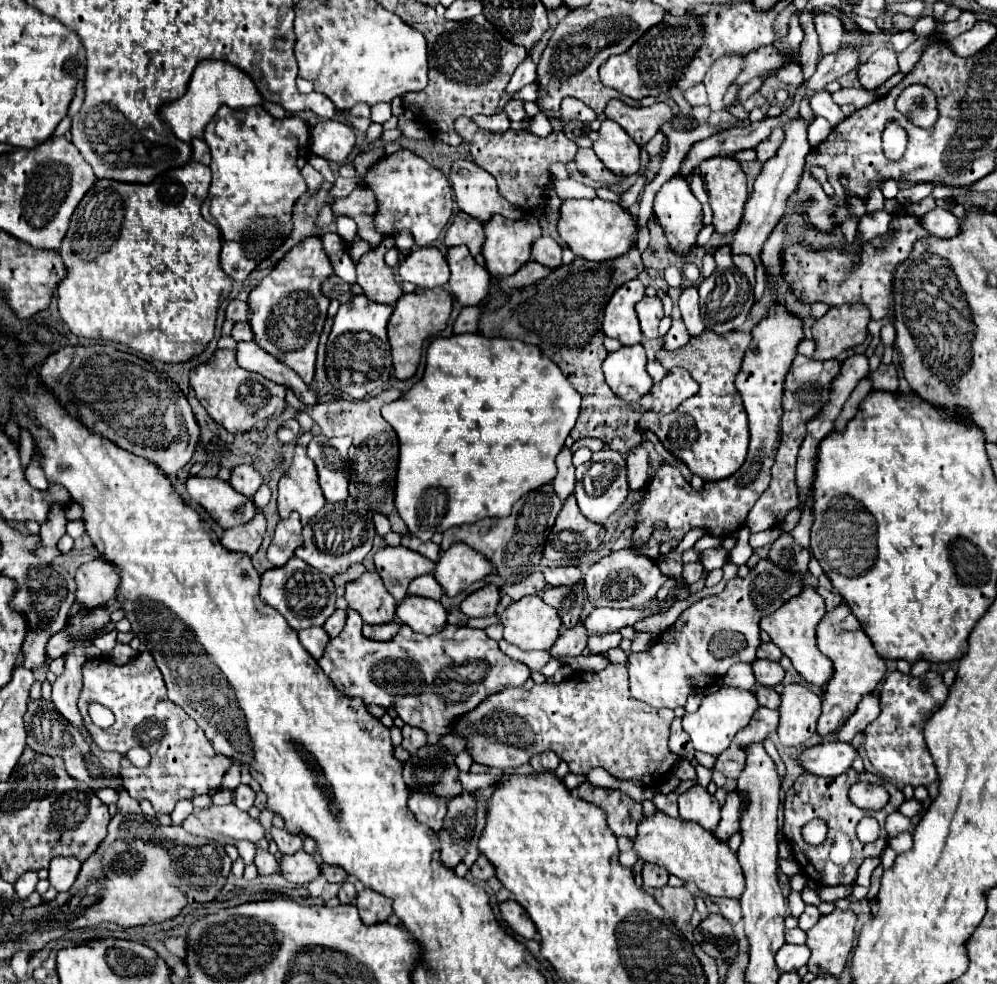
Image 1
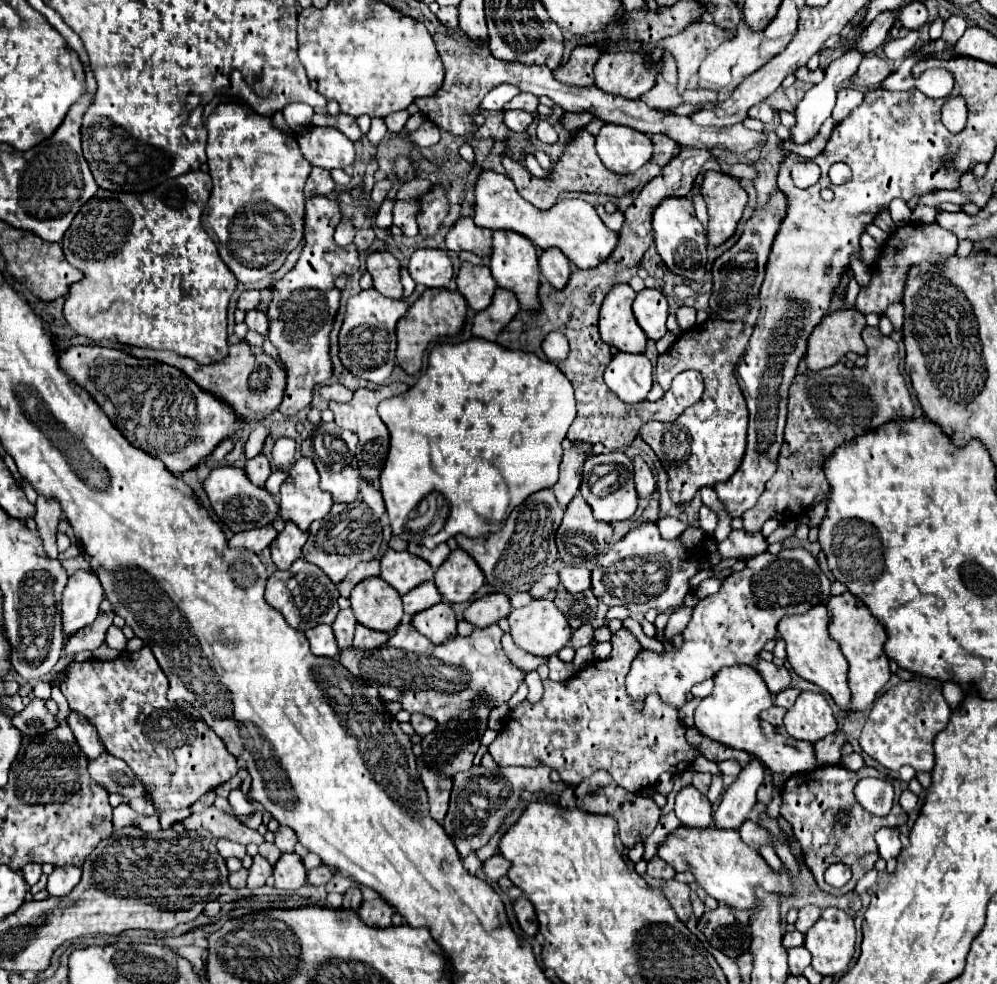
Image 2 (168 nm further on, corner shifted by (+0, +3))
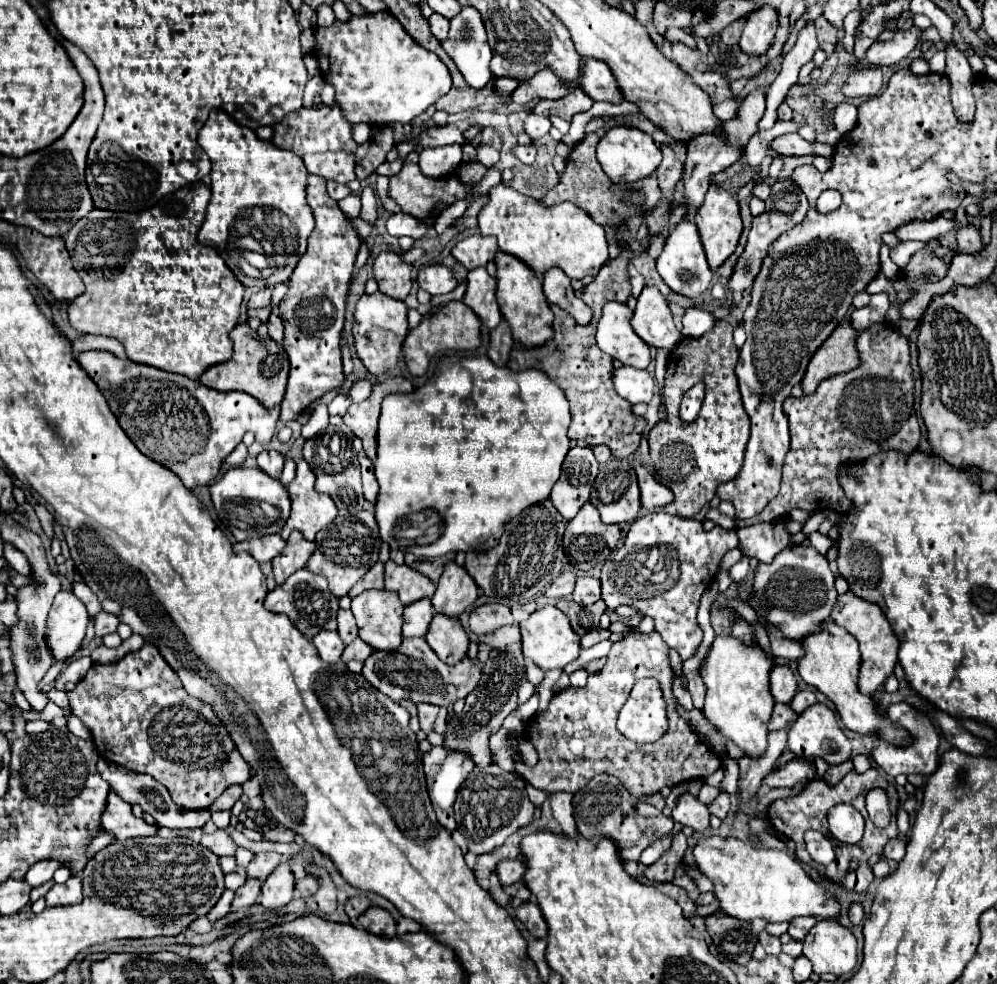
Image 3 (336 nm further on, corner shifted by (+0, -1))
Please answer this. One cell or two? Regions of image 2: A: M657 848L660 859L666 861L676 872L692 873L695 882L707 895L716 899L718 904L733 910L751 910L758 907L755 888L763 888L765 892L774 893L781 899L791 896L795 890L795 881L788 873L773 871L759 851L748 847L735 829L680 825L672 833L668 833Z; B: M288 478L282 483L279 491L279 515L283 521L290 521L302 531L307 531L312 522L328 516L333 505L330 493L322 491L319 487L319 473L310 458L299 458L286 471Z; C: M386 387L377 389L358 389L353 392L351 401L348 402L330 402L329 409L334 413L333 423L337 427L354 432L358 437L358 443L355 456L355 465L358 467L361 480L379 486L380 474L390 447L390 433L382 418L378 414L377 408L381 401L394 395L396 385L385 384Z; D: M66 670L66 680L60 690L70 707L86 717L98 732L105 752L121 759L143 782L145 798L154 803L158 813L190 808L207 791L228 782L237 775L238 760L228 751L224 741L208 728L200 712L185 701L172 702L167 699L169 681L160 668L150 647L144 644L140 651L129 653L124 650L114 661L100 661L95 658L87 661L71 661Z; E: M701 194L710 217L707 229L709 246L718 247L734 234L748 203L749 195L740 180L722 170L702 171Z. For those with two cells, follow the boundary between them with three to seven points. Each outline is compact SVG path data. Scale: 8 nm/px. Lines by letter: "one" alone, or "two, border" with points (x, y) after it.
A: one
B: one
C: one
D: one
E: one

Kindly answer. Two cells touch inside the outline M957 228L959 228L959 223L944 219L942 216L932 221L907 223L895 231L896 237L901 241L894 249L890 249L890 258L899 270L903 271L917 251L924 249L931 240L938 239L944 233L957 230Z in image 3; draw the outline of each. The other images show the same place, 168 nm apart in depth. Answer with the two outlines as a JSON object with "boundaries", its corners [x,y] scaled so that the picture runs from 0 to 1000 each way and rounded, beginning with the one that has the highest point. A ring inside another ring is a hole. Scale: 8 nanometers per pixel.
{"boundaries":[[[[942,220],[935,225],[915,225],[898,235],[899,241],[906,245],[929,245],[941,243],[947,237],[957,235],[962,232],[962,227],[952,225]]],[[[903,245],[897,253],[893,253],[893,262],[902,271],[902,274],[906,275],[914,261],[920,255],[927,253],[931,247],[929,245]]]]}

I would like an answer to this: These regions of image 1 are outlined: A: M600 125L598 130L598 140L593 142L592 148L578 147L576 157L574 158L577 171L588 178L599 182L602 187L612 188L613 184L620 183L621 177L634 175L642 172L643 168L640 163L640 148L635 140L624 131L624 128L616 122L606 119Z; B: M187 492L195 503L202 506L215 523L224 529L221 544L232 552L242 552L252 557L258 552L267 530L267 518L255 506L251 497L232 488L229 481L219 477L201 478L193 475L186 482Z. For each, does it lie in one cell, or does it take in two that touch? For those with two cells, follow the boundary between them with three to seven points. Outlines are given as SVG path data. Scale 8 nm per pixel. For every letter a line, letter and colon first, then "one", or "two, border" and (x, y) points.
A: two, border (592, 147), (595, 156), (609, 170), (620, 177)
B: two, border (258, 510), (246, 523), (224, 530)

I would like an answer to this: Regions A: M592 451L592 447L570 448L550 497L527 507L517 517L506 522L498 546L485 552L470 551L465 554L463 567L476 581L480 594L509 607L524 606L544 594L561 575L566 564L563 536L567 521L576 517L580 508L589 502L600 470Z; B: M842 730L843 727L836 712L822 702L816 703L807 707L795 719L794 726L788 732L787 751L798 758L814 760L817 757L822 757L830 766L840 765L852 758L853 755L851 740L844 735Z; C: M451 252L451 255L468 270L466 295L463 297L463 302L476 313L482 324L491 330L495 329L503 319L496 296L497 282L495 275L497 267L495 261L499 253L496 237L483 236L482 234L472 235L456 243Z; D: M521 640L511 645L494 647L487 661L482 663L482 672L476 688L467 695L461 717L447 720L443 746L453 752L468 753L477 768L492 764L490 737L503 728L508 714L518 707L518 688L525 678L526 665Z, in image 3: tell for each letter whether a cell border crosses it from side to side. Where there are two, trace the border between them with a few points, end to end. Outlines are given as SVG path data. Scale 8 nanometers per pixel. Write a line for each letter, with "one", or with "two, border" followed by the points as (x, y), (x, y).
A: two, border (549, 497), (551, 504), (566, 522)
B: one
C: two, border (468, 272), (476, 266), (483, 267), (494, 277)
D: one

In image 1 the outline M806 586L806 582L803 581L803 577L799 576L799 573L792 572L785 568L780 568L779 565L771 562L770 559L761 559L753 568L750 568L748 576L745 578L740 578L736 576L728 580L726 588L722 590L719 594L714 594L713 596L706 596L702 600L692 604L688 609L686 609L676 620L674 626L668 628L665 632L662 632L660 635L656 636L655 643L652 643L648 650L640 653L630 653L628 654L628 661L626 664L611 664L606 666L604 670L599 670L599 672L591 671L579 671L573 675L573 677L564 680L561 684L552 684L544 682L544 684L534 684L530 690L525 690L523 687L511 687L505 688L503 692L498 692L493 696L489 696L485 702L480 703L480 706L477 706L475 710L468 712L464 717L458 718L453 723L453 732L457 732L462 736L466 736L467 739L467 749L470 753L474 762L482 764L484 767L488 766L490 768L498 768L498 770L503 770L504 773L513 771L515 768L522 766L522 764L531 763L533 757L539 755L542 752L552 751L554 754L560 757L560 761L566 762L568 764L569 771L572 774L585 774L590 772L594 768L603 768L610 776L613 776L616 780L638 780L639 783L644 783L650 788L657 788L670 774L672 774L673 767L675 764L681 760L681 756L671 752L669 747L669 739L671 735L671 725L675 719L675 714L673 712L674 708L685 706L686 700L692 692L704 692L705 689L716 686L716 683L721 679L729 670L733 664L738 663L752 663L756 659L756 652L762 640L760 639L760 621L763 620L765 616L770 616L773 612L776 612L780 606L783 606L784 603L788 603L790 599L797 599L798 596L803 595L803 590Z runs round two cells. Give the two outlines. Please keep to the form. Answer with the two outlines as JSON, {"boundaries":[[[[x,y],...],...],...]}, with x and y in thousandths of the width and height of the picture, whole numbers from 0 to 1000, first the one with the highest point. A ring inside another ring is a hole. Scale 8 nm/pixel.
{"boundaries":[[[[763,568],[755,577],[752,577],[750,585],[747,587],[742,587],[738,585],[730,589],[728,593],[728,598],[724,600],[721,604],[716,604],[715,606],[708,606],[704,608],[704,610],[700,610],[700,612],[694,614],[690,619],[688,619],[678,630],[676,636],[670,638],[667,642],[664,642],[662,645],[658,646],[657,653],[654,653],[650,661],[642,664],[632,664],[630,665],[629,679],[631,681],[631,702],[638,711],[642,711],[647,713],[648,715],[656,718],[656,720],[668,720],[674,721],[687,717],[688,711],[694,703],[706,703],[707,700],[718,697],[718,694],[721,690],[723,690],[731,681],[735,675],[740,674],[754,674],[756,670],[758,670],[758,663],[762,654],[764,654],[764,650],[762,649],[762,631],[765,630],[767,626],[772,626],[775,622],[778,622],[782,616],[785,616],[786,613],[790,613],[792,609],[799,609],[800,606],[805,605],[805,600],[808,596],[808,591],[805,590],[805,586],[801,585],[801,582],[794,581],[793,579],[789,579],[787,577],[782,577],[781,574],[773,571],[772,568]]],[[[613,675],[601,683],[581,682],[563,695],[536,695],[532,701],[525,698],[507,699],[490,707],[476,722],[454,735],[454,744],[467,748],[468,761],[475,774],[485,779],[499,780],[506,786],[524,776],[533,775],[535,769],[554,763],[562,773],[570,776],[574,787],[587,787],[596,780],[605,780],[618,793],[640,793],[652,801],[659,801],[672,787],[683,768],[673,764],[671,751],[677,731],[674,721],[656,720],[638,711],[631,702],[631,681],[628,675]]]]}

